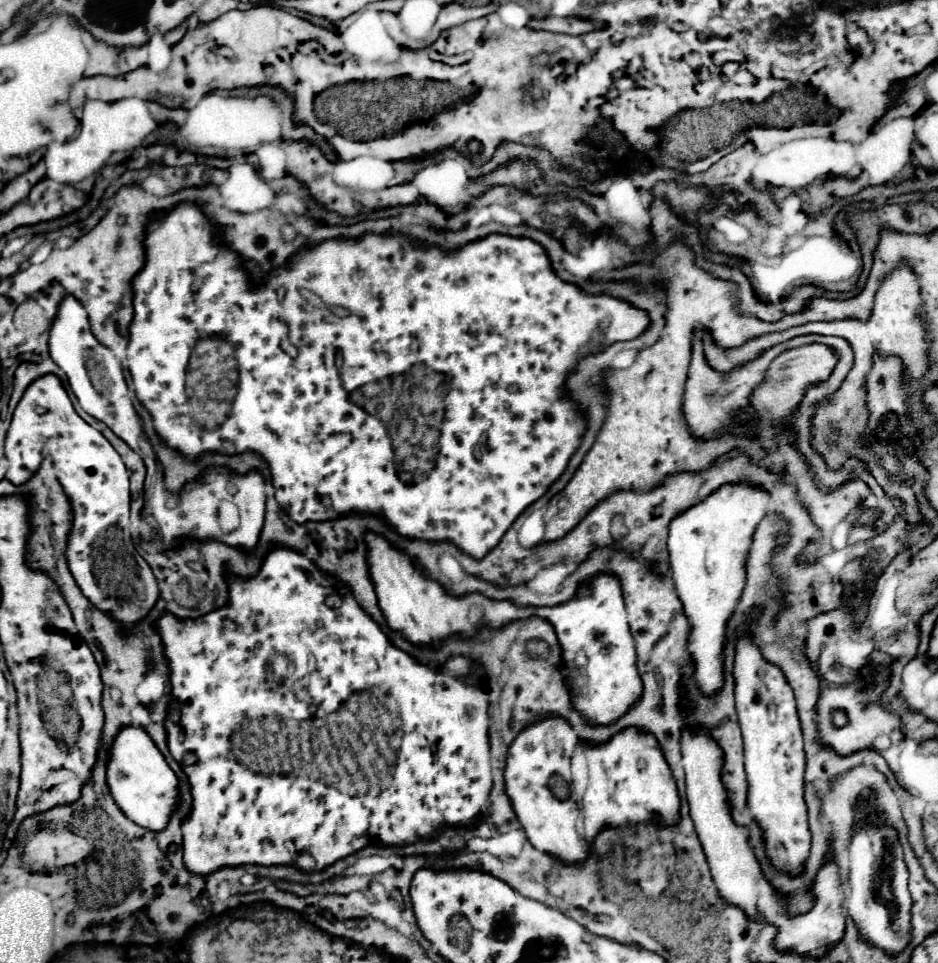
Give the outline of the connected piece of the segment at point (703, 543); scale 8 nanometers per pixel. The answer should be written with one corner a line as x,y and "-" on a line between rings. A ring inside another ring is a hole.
724,484
724,488
708,496
704,504
688,508
684,516
676,516
670,524
670,574
684,606
684,616
690,622
688,652
694,660
692,678
704,696
716,696
724,686
726,624
742,596
752,536
758,522
766,516
768,502
768,492
760,488
750,484

